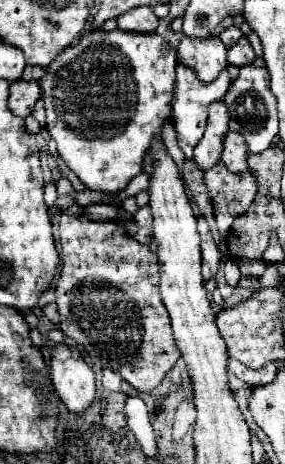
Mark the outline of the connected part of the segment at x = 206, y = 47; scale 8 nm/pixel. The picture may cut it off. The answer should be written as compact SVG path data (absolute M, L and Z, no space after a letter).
M215 35L207 39L183 37L177 47L177 61L193 69L203 83L211 83L227 67L227 47Z

